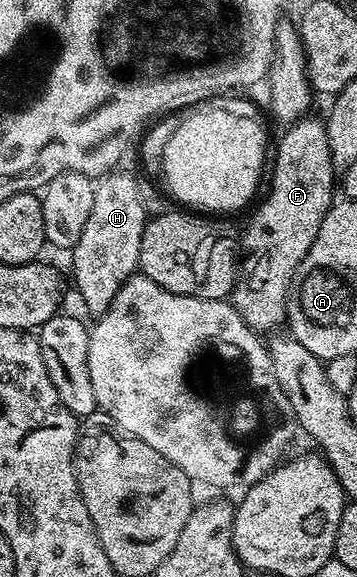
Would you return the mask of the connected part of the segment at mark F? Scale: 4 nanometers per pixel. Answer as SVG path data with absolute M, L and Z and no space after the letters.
M309 115L285 128L288 130L276 149L276 166L272 169L272 190L269 191L268 198L257 207L256 214L244 233L244 241L242 237L242 245L252 249L252 258L245 265L243 262L242 272L237 276L236 286L230 294L230 303L236 308L240 318L257 331L276 331L279 330L276 329L279 325L281 328L285 324L290 294L294 289L296 268L300 266L302 259L306 259L318 235L318 227L322 227L326 211L334 204L332 188L337 188L338 170L332 165L330 139L326 137L324 121L315 121L314 117Z

